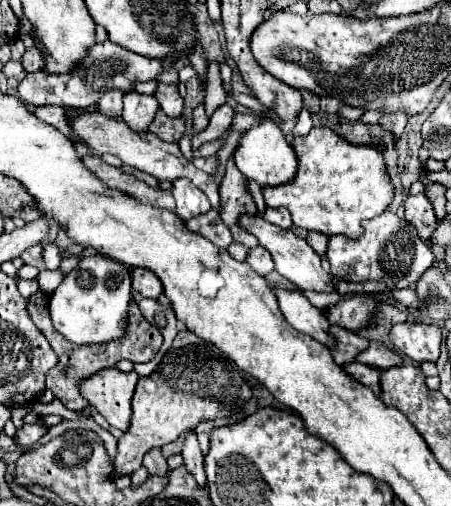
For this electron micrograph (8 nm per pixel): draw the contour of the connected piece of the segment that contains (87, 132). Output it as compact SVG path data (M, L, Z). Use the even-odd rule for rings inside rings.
M84 114L80 116L78 120L74 120L72 124L72 130L76 136L80 136L96 154L104 154L104 152L110 152L114 156L118 156L124 164L132 166L132 168L138 168L146 174L152 174L156 176L158 180L178 180L178 178L188 178L192 180L210 200L212 208L218 210L218 204L220 204L220 196L218 196L218 184L212 176L204 174L202 170L194 168L194 164L190 164L178 144L168 144L164 140L160 140L158 136L150 134L150 132L134 132L128 128L128 124L120 118L120 120L110 120L108 116L102 116L102 114Z

